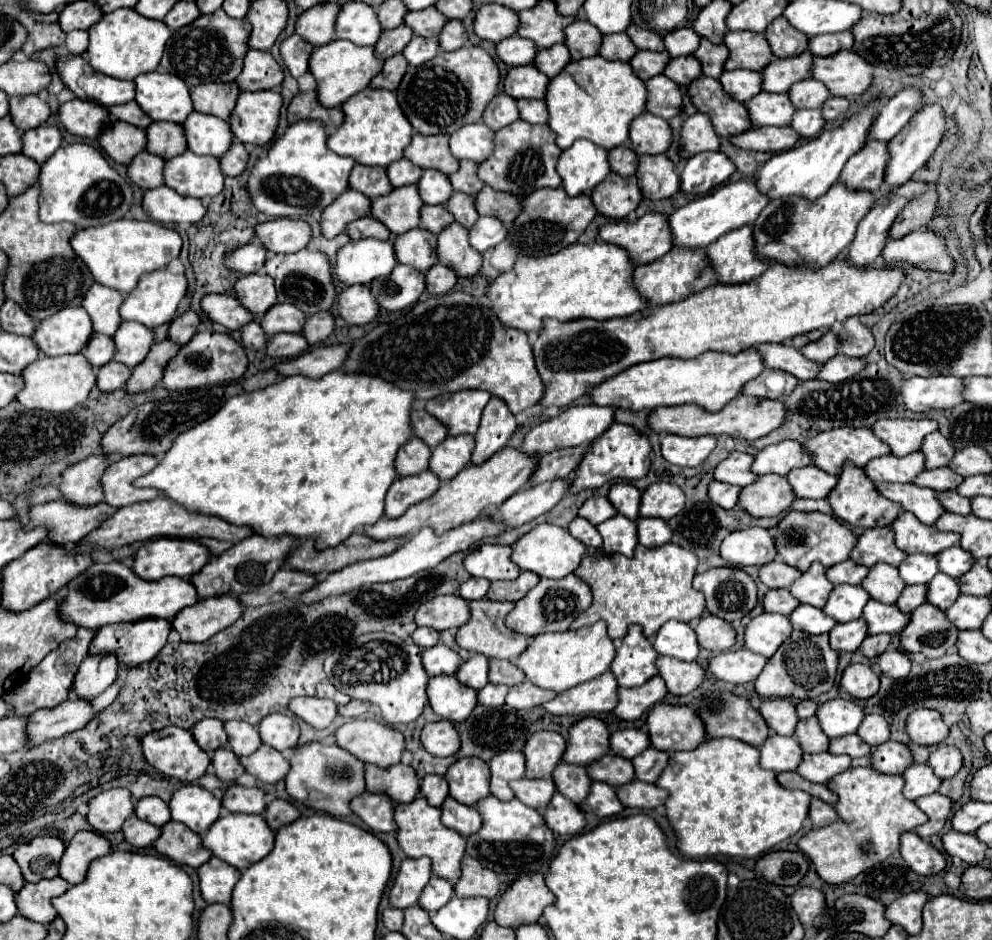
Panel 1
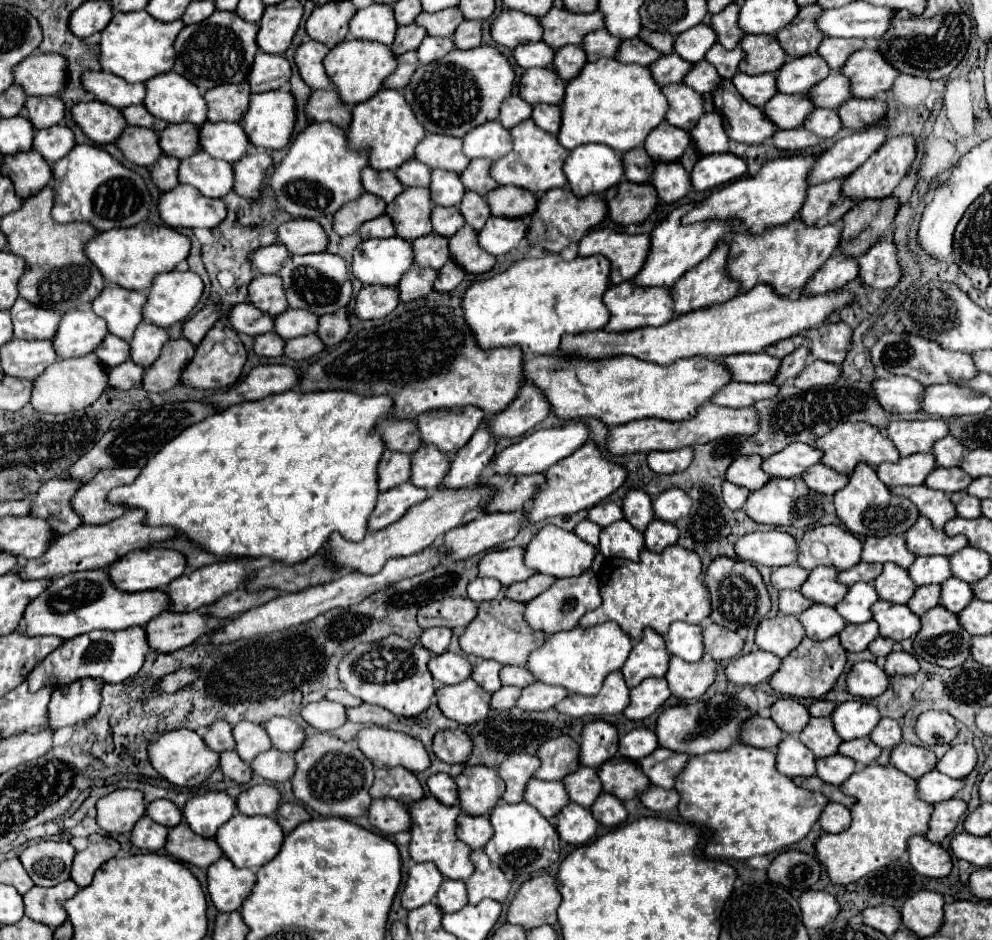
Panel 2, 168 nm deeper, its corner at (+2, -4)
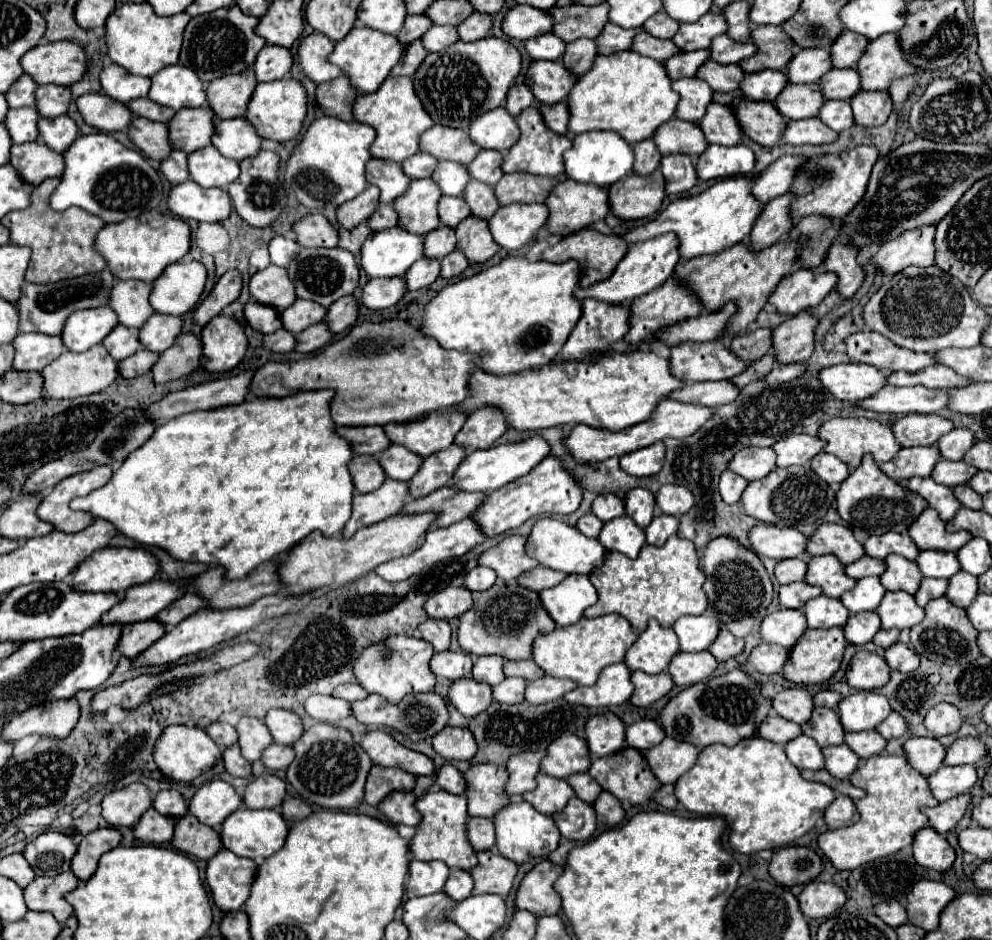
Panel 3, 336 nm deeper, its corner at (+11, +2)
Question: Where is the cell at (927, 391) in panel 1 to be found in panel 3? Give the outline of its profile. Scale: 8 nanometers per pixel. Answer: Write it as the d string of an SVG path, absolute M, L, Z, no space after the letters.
M857 362L823 368L817 378L841 402L855 402L859 398L873 396L887 380L877 368Z

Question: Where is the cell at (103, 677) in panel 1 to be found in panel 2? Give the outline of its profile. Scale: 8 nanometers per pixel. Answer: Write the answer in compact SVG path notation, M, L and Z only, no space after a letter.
M84 678L84 682L72 682L68 690L56 690L48 704L48 726L58 730L68 724L82 724L92 718L102 702L100 690L104 682L100 678Z

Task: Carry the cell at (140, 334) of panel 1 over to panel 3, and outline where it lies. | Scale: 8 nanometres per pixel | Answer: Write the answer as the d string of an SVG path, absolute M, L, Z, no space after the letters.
M153 314L139 330L139 340L147 350L161 354L175 342L175 338L181 334L181 328L183 328L183 316Z

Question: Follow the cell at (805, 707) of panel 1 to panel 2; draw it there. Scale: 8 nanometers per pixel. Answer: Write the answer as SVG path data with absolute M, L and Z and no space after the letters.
M816 700L808 706L808 712L810 716L830 716L832 710L836 708L834 702L828 702L828 700Z

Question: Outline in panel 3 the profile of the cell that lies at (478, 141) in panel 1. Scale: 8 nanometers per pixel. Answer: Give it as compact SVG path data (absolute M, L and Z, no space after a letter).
M495 108L495 112L485 112L471 124L469 136L481 148L503 152L519 140L519 126L505 108Z

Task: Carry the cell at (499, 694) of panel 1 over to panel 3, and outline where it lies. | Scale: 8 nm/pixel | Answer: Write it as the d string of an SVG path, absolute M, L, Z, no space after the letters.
M505 678L501 684L493 688L493 698L503 704L519 704L525 700L523 696L525 686L527 686L527 680L523 678Z

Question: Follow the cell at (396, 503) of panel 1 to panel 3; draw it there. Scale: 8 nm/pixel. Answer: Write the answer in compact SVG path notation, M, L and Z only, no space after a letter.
M387 478L377 490L367 494L357 494L353 498L353 514L343 528L343 536L351 538L359 528L377 524L389 516L399 514L407 498L407 484Z

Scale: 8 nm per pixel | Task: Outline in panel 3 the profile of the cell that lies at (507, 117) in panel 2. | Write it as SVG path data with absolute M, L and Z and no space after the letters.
M519 82L519 84L511 86L511 90L507 94L507 100L505 100L505 108L513 116L519 116L519 112L525 110L525 108L529 108L533 102L535 102L535 98L533 98L529 86L523 84L523 82Z

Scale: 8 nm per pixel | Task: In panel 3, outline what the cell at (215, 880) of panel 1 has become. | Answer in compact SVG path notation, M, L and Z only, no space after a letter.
M221 850L207 864L207 884L213 892L215 904L225 912L243 908L249 898L255 878L255 862L235 856L231 850Z

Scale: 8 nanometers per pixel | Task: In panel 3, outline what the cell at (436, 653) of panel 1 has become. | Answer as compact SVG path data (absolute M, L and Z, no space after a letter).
M441 652L431 658L431 670L439 678L449 678L449 680L459 680L465 676L471 676L473 668L473 658L467 652Z

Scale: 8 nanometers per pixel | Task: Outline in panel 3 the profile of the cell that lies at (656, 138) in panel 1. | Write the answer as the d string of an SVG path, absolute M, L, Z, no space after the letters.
M673 118L667 124L659 126L653 140L663 156L667 154L701 156L709 146L703 136L703 130L695 122L685 122L679 118Z

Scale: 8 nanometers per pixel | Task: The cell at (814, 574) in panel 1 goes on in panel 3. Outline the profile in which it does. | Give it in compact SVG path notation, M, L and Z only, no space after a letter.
M823 554L823 556L811 556L805 582L813 586L821 586L825 596L841 598L841 594L851 590L857 580L847 578L845 566L839 562L837 556Z

